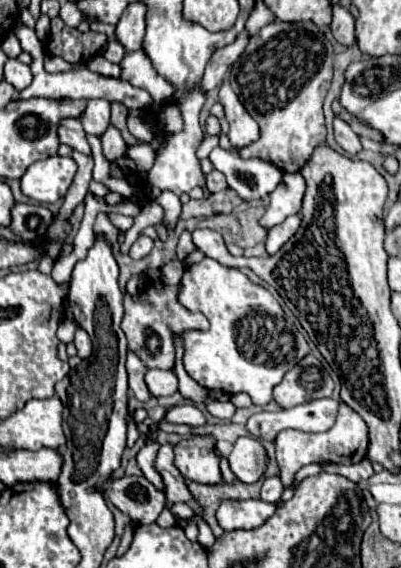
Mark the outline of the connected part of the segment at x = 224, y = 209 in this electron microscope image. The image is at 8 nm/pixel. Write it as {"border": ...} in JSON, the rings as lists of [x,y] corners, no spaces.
{"border":[[[226,188],[224,192],[212,194],[208,200],[190,200],[182,206],[180,220],[190,220],[194,216],[214,216],[214,214],[230,214],[234,206],[242,204],[240,196]]]}

